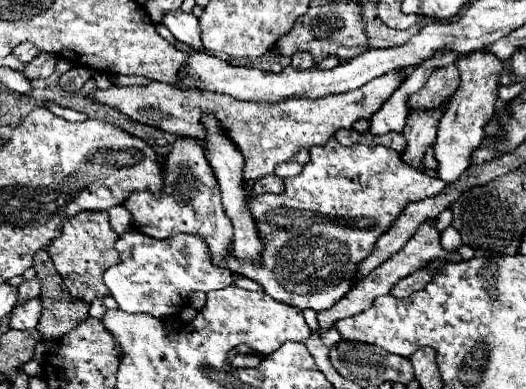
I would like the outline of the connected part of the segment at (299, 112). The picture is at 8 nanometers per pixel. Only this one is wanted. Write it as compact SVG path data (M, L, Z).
M391 71L381 75L379 79L369 81L361 89L347 91L343 95L325 95L323 99L291 97L279 103L247 103L231 99L229 95L219 95L201 89L179 89L167 83L149 83L133 87L111 85L109 89L95 89L95 93L85 95L83 99L95 105L109 105L139 123L159 127L177 137L189 135L197 139L205 137L199 117L203 111L211 111L225 127L227 135L235 139L235 145L245 157L243 177L247 181L255 181L259 177L271 175L279 163L293 159L299 149L325 145L335 135L335 131L353 129L353 123L361 119L371 119L371 115L397 91L403 79L405 71Z

